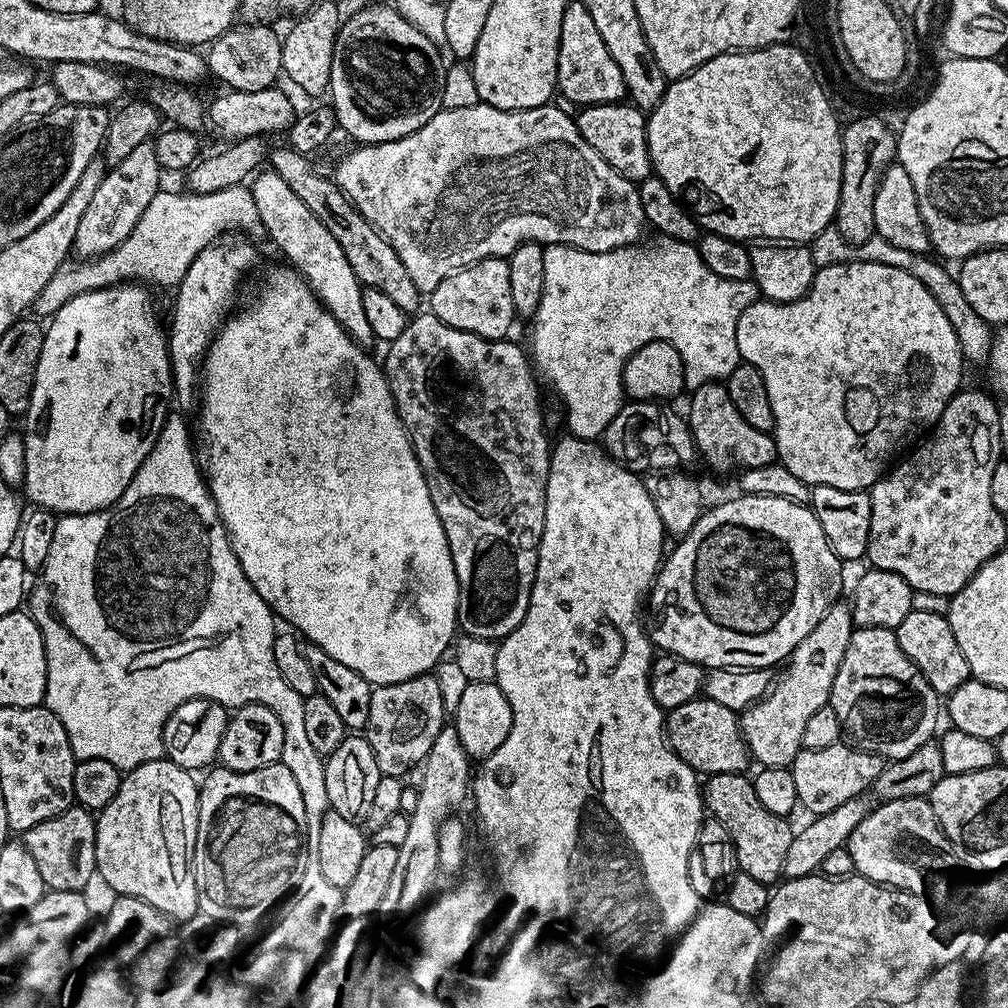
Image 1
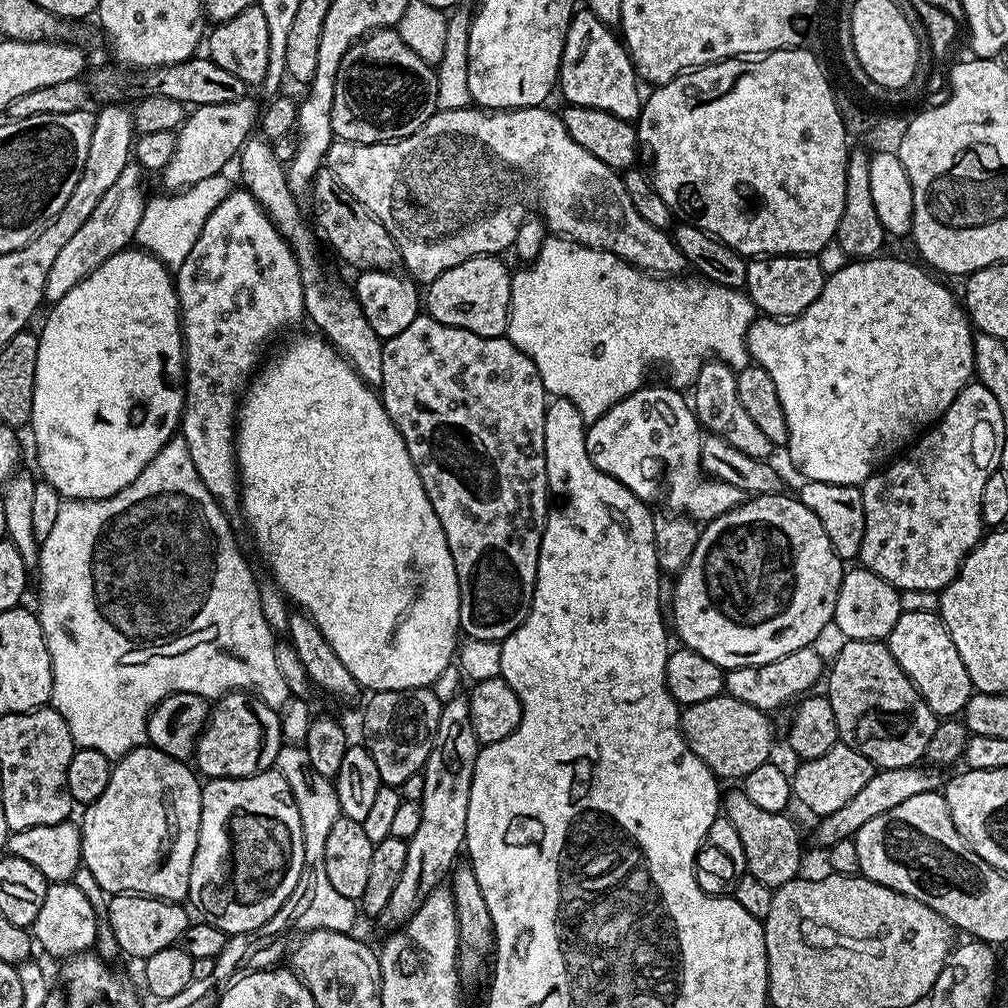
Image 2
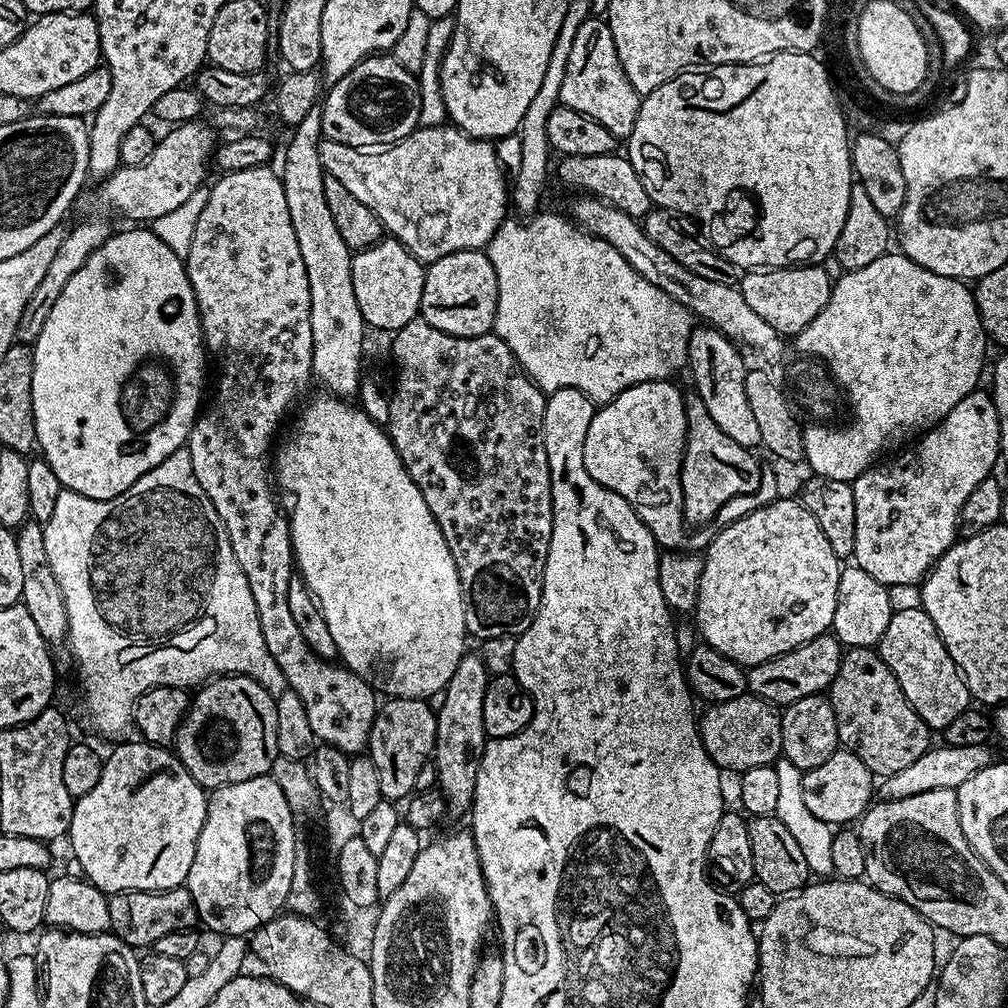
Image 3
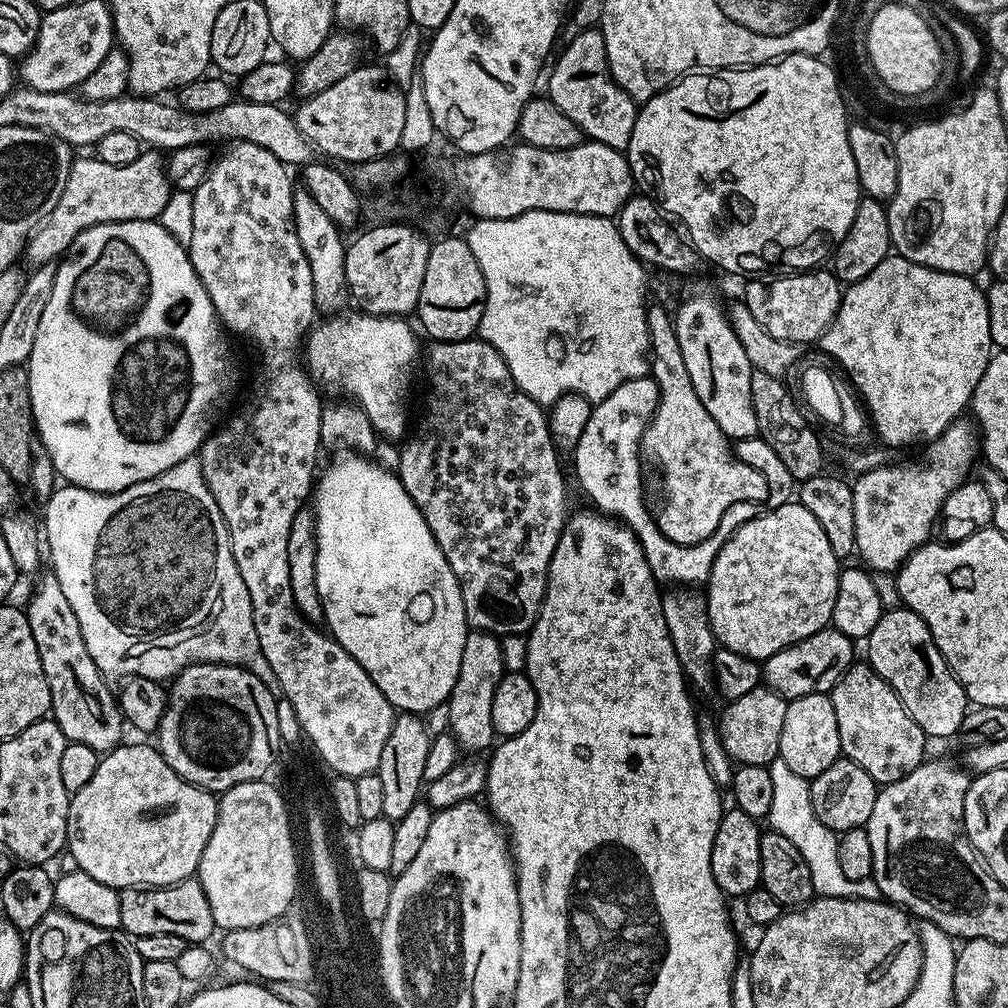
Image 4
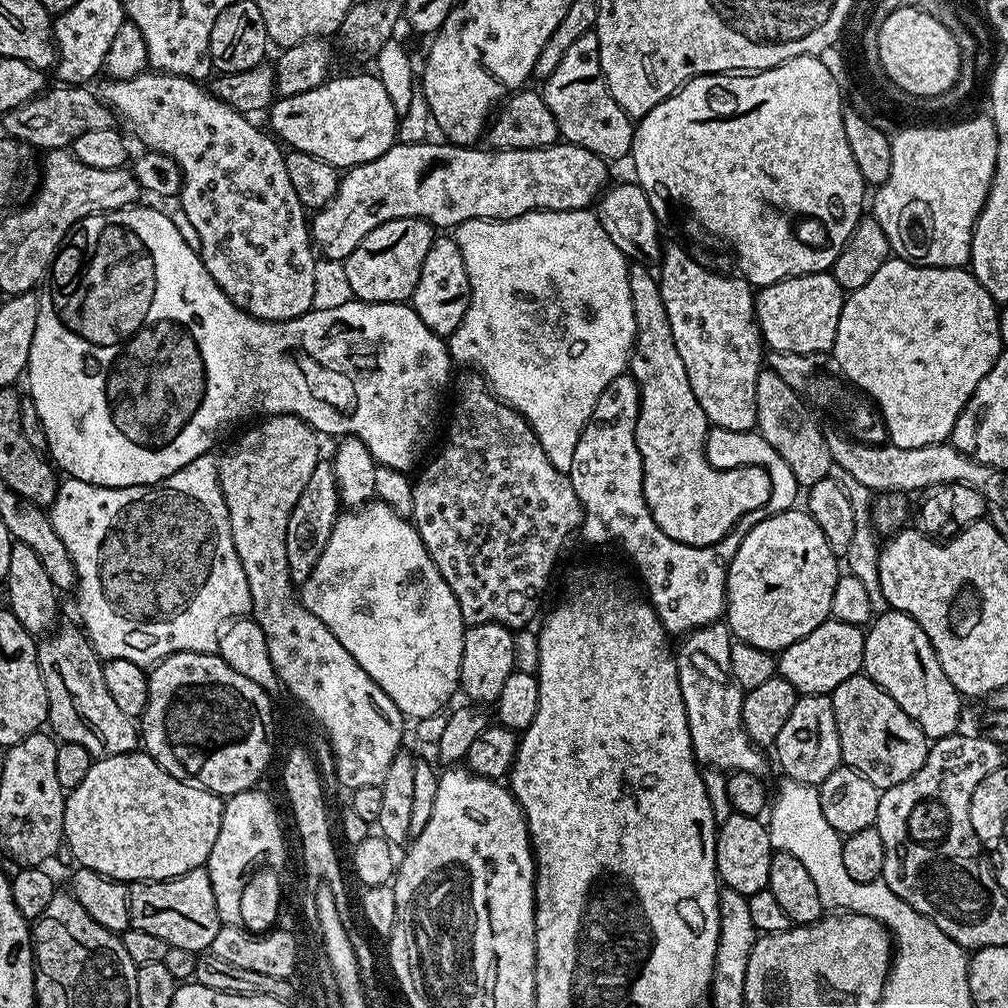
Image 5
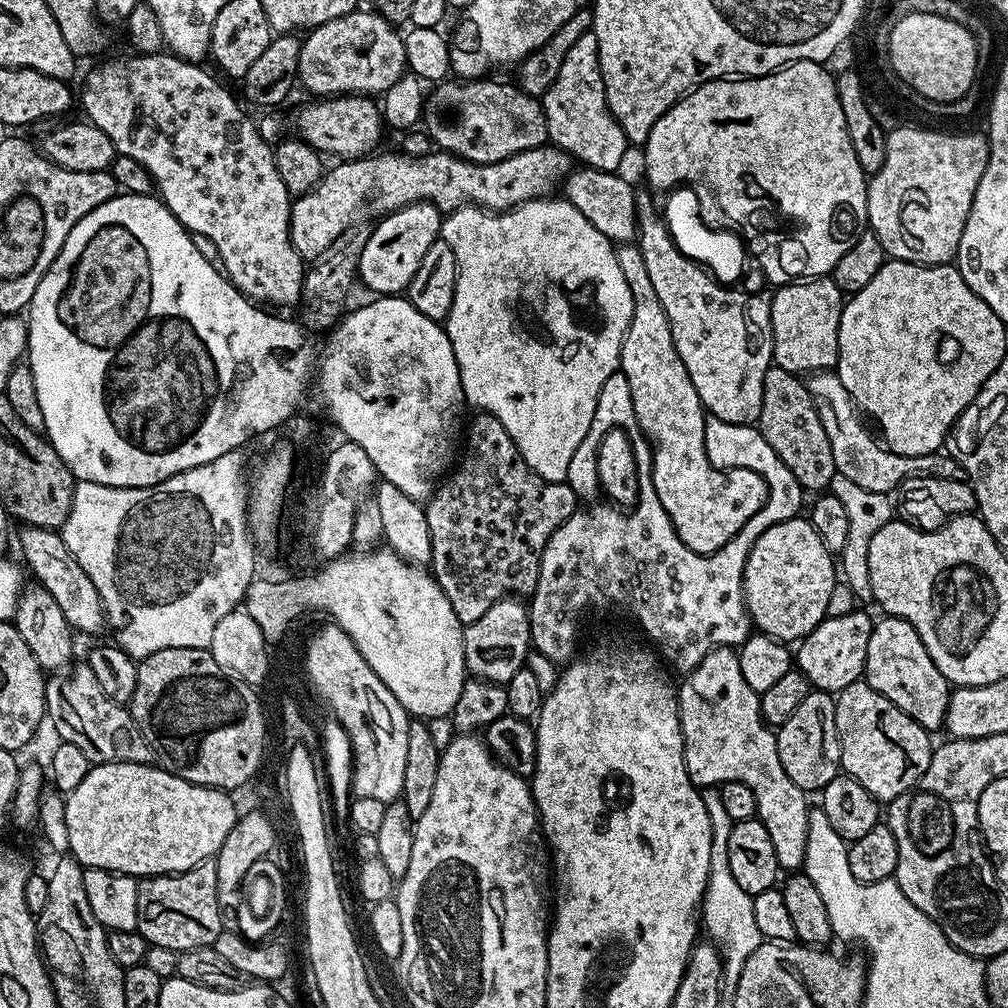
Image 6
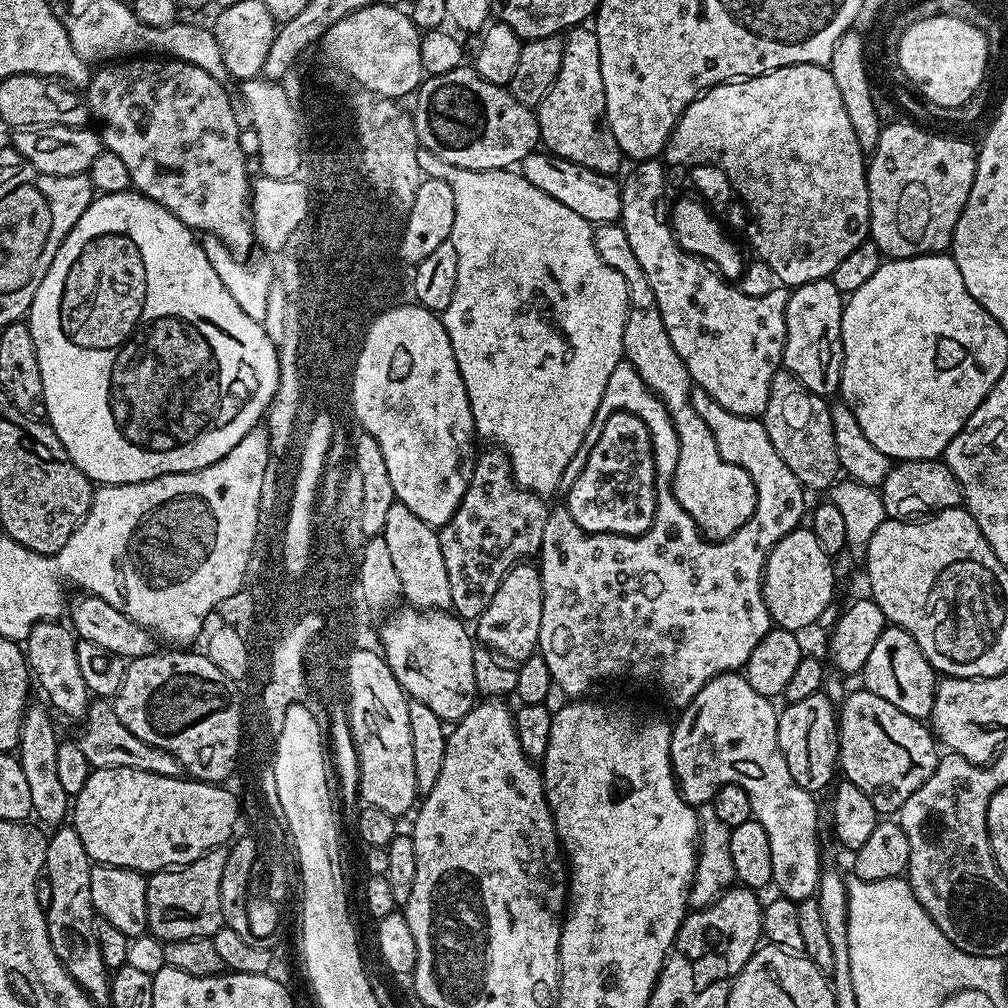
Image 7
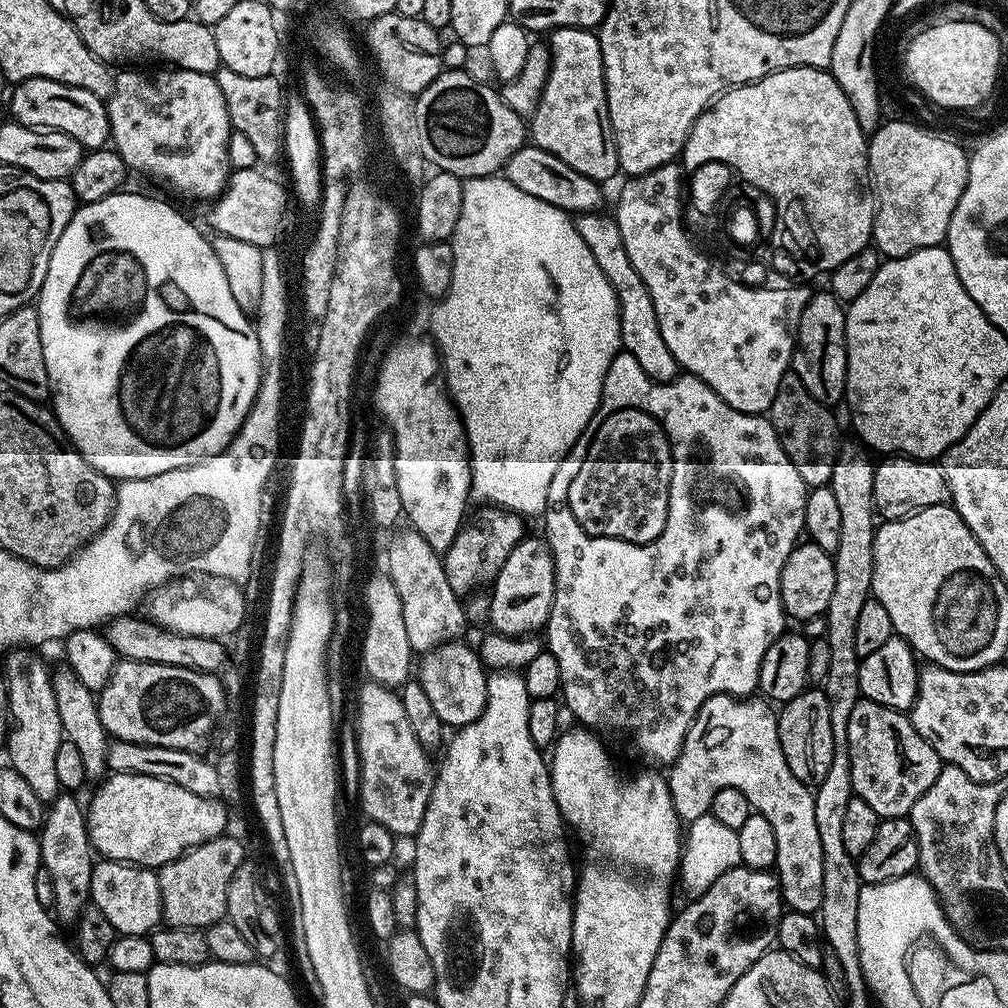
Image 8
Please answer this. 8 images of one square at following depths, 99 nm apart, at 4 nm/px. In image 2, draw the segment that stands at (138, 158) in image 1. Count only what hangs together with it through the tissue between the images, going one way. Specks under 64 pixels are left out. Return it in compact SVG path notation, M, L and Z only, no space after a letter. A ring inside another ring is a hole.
M130 162L126 170L118 174L114 186L110 186L110 190L102 194L102 202L98 202L94 214L86 218L86 223L78 229L78 234L74 234L74 238L70 238L70 242L66 242L66 247L59 252L58 258L54 258L54 266L50 266L50 274L46 274L45 301L55 302L66 298L66 294L70 294L70 290L74 290L74 286L78 286L82 278L98 270L98 266L102 266L106 258L118 254L135 241L138 222L142 222L146 203L144 188L140 185L140 176L142 177L140 165Z

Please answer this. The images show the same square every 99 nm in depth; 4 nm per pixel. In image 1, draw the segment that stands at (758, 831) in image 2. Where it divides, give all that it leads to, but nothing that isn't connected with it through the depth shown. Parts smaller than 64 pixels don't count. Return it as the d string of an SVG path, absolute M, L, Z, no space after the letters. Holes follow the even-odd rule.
M739 772L707 777L702 784L702 795L711 819L722 822L734 842L737 869L750 874L750 878L758 878L758 882L775 885L782 876L782 862L794 835L793 825L788 825L789 821L783 816L770 814L770 810L758 802L751 779Z

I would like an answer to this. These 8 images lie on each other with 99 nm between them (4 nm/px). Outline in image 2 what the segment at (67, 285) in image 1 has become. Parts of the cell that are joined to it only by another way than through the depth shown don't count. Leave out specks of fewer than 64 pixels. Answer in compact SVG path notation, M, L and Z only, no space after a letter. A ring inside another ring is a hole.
M227 175L202 178L202 182L193 188L173 191L168 196L156 196L144 205L142 222L138 222L135 243L144 251L158 257L169 270L175 270L186 262L186 254L190 254L194 242L198 242L198 234L202 234L202 226L206 226L206 218L214 214L215 208L233 192L234 184L227 180Z

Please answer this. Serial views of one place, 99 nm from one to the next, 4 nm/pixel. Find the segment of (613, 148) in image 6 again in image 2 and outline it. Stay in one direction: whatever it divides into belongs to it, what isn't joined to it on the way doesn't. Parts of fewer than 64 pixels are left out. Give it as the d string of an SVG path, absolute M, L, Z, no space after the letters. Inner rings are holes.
M587 10L573 12L572 21L566 30L558 77L558 92L568 99L567 103L577 108L606 110L606 114L614 114L623 120L636 122L640 119L642 107L642 92L640 96L639 86L641 87L638 83L636 67L632 65L623 39L609 25L603 24L594 13Z

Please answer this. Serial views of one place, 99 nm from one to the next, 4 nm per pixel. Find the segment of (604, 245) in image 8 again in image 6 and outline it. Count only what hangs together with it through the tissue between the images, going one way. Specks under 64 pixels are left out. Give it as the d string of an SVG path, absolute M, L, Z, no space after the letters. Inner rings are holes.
M635 243L621 244L616 248L616 257L618 266L622 266L622 274L626 274L626 286L630 286L632 295L632 317L622 342L619 371L623 372L630 386L639 431L645 432L643 435L650 445L650 452L652 448L652 485L678 538L682 538L690 550L708 556L726 546L726 542L730 542L730 538L734 538L734 534L738 534L738 530L758 514L760 507L768 501L768 487L761 476L754 474L754 470L742 467L725 470L712 465L708 444L704 441L704 404L698 398L698 390L694 390L694 382L690 382L686 366L682 366L682 358L678 358L666 310L662 310L662 302L658 302L658 294L650 282L650 270L646 270L646 262L642 262L642 250Z

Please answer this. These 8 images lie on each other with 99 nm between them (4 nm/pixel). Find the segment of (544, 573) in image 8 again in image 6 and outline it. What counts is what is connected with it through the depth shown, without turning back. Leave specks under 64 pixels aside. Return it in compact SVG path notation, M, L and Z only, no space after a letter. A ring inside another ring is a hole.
M505 598L494 602L478 622L467 625L464 630L464 666L475 679L489 680L507 685L525 660L532 643L532 627L528 621L528 608L519 599Z

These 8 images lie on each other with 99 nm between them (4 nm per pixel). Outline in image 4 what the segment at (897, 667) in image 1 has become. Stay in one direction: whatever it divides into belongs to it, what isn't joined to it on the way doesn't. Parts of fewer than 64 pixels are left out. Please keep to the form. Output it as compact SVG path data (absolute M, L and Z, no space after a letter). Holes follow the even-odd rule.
M854 662L842 674L842 678L832 687L831 698L834 702L834 714L838 718L838 738L840 739L840 751L847 759L852 760L870 778L874 778L877 785L893 784L898 782L910 770L914 770L926 759L924 753L924 743L926 737L923 730L910 718L908 711L902 706L902 702L888 683L875 672L871 664L867 662Z

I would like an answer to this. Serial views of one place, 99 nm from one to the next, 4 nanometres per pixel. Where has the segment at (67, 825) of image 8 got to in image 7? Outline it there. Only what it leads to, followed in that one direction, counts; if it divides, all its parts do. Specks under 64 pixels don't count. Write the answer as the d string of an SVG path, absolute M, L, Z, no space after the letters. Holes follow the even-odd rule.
M60 826L56 833L48 836L44 867L50 882L50 902L46 906L50 946L54 946L54 954L58 954L77 987L87 993L91 1000L104 1002L108 999L110 969L102 962L97 943L94 942L94 913L90 898L90 870L93 866L86 854L86 846L82 846L82 838L78 838L71 826Z

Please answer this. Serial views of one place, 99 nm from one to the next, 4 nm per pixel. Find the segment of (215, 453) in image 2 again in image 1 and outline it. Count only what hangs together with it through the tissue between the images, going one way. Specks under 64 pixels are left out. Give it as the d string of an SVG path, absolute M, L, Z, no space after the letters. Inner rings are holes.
M222 234L206 250L190 262L186 278L174 289L176 301L172 304L172 325L167 325L168 357L172 363L172 387L175 407L195 409L198 404L198 381L202 376L204 357L208 345L216 335L226 315L237 303L236 287L240 279L251 270L260 252L244 234ZM233 303L233 304L232 304Z

